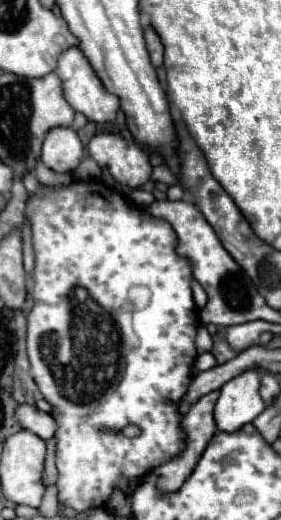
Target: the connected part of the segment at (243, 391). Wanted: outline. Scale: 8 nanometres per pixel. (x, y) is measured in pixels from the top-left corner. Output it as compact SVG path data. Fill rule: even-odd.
M251 368L223 384L219 400L215 404L217 430L235 432L241 426L253 422L263 410L265 402L259 396L261 372Z

